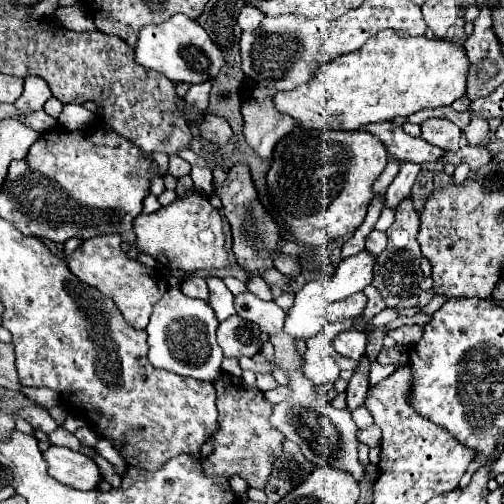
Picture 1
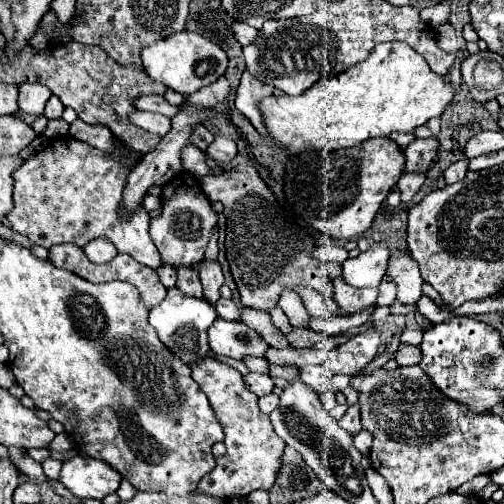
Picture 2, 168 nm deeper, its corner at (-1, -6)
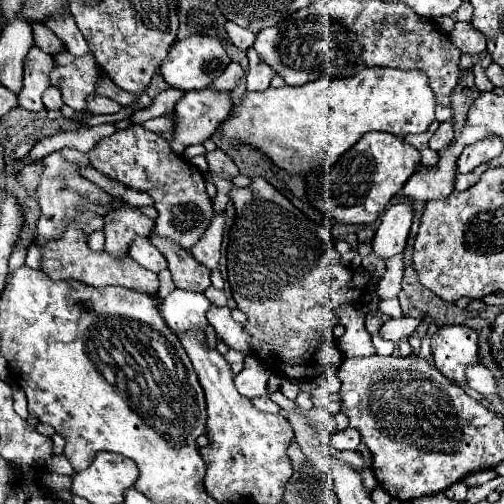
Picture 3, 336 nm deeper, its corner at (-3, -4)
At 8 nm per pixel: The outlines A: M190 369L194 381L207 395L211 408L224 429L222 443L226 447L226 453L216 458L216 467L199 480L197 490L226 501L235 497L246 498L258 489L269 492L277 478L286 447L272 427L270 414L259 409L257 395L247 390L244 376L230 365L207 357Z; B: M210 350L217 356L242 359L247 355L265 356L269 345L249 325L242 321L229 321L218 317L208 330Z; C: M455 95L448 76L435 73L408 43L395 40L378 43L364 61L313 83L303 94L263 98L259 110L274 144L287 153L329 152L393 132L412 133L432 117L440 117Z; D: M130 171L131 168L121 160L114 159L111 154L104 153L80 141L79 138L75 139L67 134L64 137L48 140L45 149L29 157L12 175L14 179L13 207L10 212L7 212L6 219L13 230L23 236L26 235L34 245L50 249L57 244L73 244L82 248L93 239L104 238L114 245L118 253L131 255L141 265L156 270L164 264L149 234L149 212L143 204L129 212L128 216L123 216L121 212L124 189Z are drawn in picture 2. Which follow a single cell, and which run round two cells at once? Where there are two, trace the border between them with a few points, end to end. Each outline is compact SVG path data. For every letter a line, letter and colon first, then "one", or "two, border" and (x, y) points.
A: one
B: one
C: one
D: one

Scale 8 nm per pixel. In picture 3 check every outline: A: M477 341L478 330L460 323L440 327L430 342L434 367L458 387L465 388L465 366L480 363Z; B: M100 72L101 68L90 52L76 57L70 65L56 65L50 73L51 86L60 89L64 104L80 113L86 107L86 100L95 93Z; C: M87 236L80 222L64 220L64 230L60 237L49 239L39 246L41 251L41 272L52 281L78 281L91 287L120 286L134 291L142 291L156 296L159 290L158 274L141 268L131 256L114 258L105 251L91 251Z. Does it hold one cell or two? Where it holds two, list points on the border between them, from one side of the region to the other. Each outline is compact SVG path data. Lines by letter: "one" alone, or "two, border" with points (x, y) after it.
A: one
B: one
C: one

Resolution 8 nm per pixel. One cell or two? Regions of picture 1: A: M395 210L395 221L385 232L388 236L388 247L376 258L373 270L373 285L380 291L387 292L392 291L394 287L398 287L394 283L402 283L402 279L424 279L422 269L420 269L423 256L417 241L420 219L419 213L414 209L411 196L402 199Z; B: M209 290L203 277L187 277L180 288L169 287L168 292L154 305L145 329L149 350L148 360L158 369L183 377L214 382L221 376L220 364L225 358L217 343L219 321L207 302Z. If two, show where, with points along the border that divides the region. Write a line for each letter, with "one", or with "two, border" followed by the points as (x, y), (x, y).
A: one
B: two, border (179, 288), (183, 294), (206, 301)

